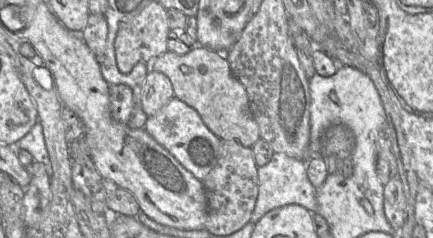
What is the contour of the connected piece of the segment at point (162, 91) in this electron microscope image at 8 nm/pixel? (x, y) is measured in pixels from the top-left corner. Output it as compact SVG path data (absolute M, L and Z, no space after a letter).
M150 70L144 82L140 106L146 115L154 116L173 97L174 91L170 79L161 72Z

